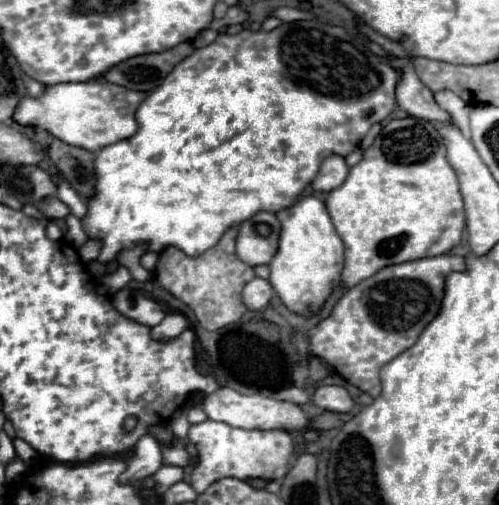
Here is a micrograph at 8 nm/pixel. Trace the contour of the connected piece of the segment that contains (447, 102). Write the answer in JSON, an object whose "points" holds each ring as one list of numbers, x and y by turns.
{"points":[[440,90,434,94,436,104,446,110,452,116,452,122,462,130,462,134,468,138,470,130,468,130,468,104,454,92,450,90]]}

